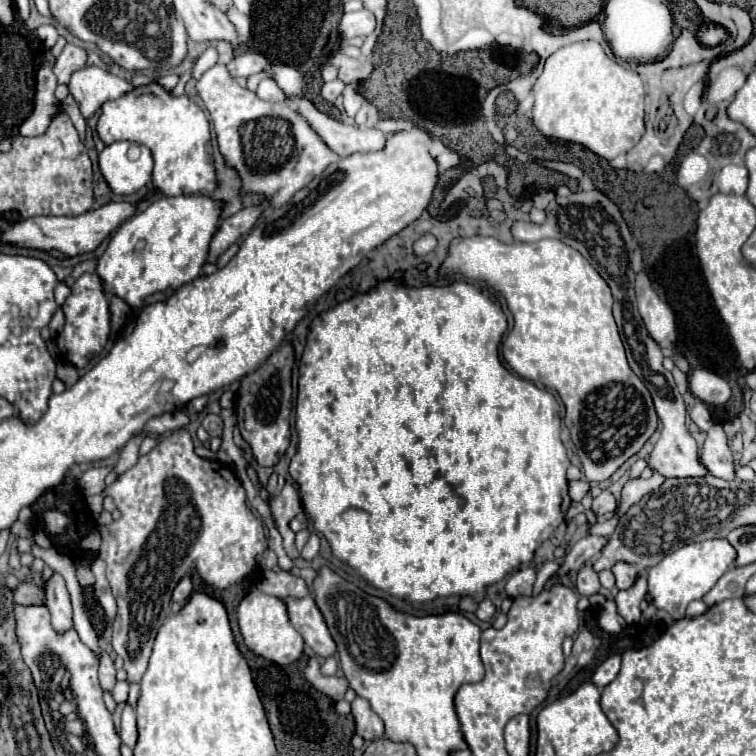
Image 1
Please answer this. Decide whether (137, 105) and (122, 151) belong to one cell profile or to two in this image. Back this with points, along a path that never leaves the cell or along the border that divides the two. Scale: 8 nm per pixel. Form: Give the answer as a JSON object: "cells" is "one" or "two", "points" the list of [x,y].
{"cells":"two","points":[[106,145],[123,140],[133,142],[135,145],[147,146],[153,156],[153,172],[150,186]]}

